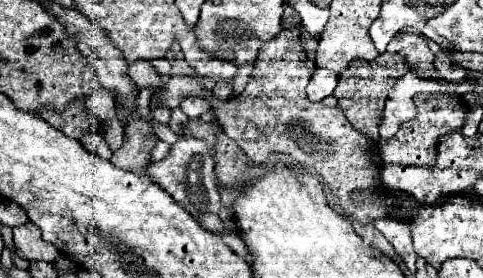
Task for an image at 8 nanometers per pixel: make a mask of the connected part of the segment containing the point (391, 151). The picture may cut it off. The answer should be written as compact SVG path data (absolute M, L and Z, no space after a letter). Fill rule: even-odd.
M418 94L414 98L414 104L418 108L416 120L404 122L392 138L380 140L380 152L384 162L394 162L404 166L430 166L436 160L438 138L462 128L462 120L466 115L462 98L452 98L448 94Z

